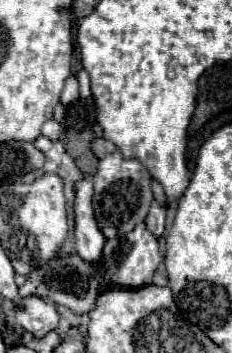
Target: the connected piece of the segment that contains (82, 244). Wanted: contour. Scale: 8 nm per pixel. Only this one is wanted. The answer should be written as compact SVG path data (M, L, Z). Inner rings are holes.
M81 178L75 182L75 248L77 254L85 260L101 258L101 246L105 244L105 236L97 230L91 196L93 196L93 182L89 178Z

